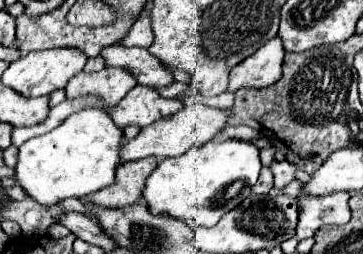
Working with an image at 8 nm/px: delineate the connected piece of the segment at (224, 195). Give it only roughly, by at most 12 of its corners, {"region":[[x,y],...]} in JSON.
{"region":[[212,139],[164,159],[150,213],[214,227],[250,197],[260,149]]}

